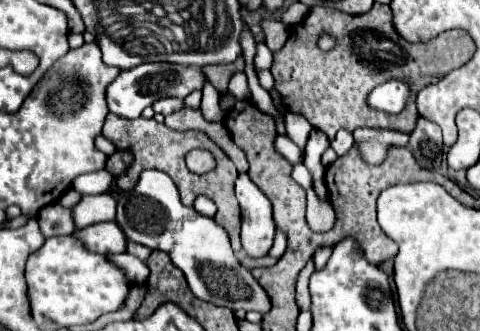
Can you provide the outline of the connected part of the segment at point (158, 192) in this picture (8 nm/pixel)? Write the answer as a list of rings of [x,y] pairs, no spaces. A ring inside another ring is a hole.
[[[144,170],[136,188],[118,198],[116,222],[124,234],[128,234],[128,240],[168,252],[172,262],[184,272],[196,298],[216,306],[226,306],[234,312],[256,310],[264,314],[270,310],[270,298],[252,272],[238,262],[230,246],[228,232],[214,218],[202,216],[194,208],[184,206],[180,202],[178,188],[168,174]]]

